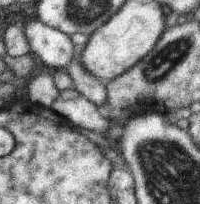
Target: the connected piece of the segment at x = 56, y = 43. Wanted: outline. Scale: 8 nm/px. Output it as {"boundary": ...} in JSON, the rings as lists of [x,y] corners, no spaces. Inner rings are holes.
{"boundary":[[[30,17],[23,28],[30,51],[45,70],[66,70],[76,58],[74,44],[60,29],[43,24],[36,17]]]}

